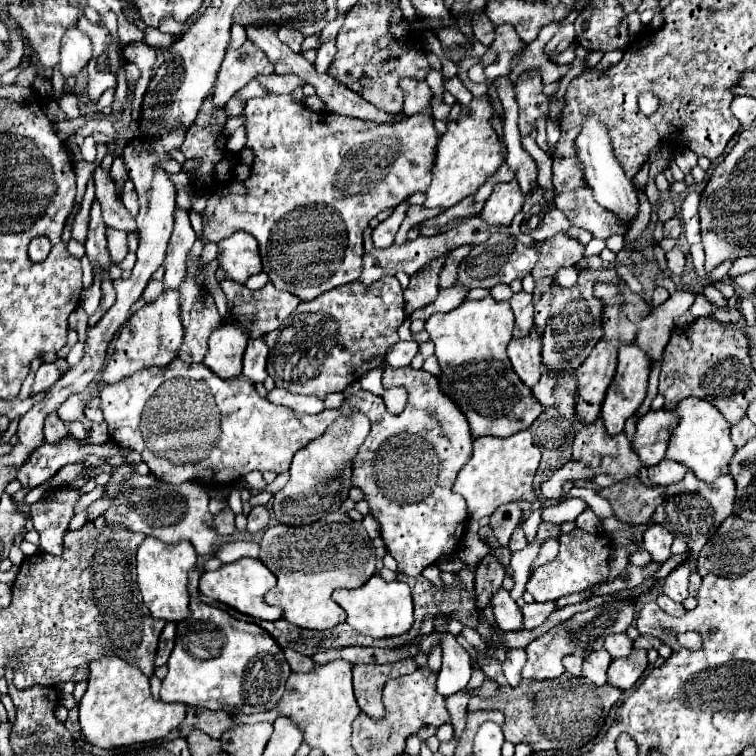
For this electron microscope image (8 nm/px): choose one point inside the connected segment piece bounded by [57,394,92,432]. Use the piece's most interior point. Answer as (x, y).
(71, 410)

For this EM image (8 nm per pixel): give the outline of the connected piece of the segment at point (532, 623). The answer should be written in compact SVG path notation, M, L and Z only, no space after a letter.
M556 601L552 603L530 603L522 607L524 613L524 629L534 629L546 621L546 617L556 609Z

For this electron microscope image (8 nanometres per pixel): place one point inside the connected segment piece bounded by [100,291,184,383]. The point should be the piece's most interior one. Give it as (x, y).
(151, 338)

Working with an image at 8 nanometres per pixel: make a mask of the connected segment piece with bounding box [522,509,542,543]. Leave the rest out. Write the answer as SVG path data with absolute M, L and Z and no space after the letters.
M542 509L533 511L522 525L522 529L525 533L527 543L531 543L537 534L537 527L540 523Z

